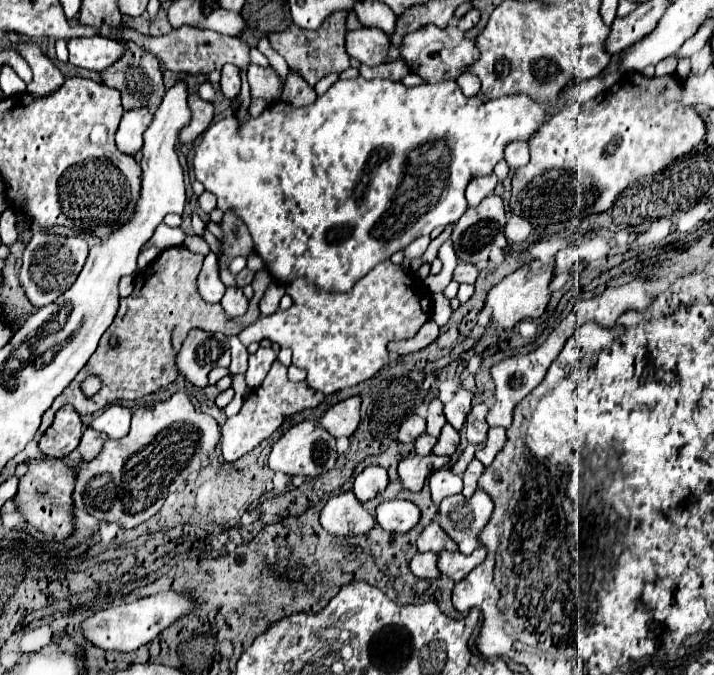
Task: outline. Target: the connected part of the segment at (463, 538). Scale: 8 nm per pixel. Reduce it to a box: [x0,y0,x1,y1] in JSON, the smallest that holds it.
[439,489,493,555]

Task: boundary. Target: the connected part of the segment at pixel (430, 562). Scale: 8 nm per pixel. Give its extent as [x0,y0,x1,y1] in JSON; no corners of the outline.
[411,553,441,579]

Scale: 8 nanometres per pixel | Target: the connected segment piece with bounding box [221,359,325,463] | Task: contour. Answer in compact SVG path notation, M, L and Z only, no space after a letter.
M275 359L265 381L251 391L251 395L245 399L241 411L235 415L235 417L229 417L227 423L221 427L221 433L223 433L223 459L233 463L237 461L239 457L243 457L245 453L253 451L257 445L261 445L265 439L271 437L271 433L283 423L285 417L293 415L293 413L299 413L303 409L311 409L311 407L317 407L321 401L325 399L325 395L321 391L315 391L311 387L307 387L305 381L301 383L291 383L287 379L287 367Z

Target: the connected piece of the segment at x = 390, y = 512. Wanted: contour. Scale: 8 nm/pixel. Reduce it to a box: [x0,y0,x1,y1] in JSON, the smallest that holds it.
[375,499,421,533]

